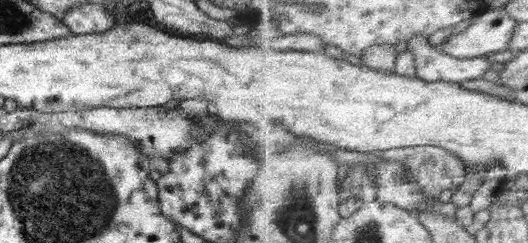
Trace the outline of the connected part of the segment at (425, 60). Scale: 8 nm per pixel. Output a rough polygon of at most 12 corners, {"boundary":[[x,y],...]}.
{"boundary":[[422,34],[407,41],[418,78],[463,83],[484,78],[492,62],[457,58]]}

